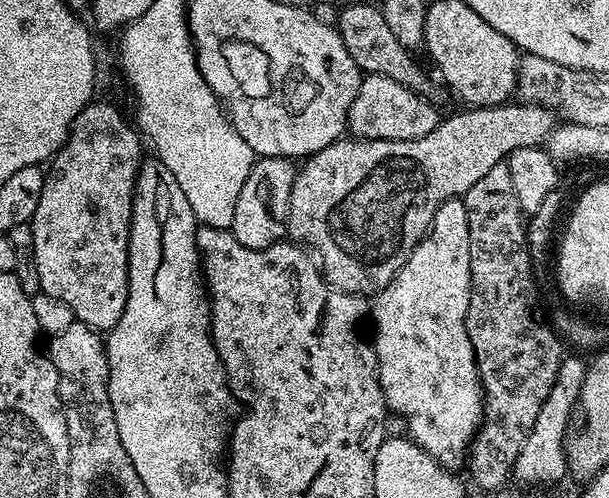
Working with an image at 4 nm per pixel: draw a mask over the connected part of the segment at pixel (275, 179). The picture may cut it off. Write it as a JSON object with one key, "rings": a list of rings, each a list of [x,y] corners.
{"rings":[[[280,155],[261,157],[254,162],[247,181],[243,181],[243,189],[239,189],[239,201],[235,201],[231,230],[239,245],[247,245],[247,249],[267,249],[286,238],[291,189],[297,172],[294,160],[282,159]]]}

